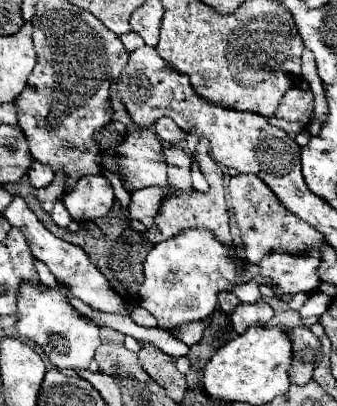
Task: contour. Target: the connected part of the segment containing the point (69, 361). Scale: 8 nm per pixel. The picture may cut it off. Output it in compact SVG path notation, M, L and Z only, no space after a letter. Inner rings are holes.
M24 283L18 291L18 323L16 331L22 337L32 339L48 359L60 369L88 369L94 359L94 325L86 323L80 313L66 301L62 285L58 289L46 287L38 291L32 283Z

